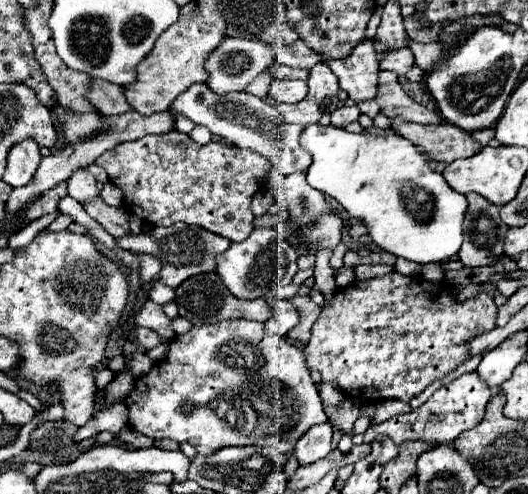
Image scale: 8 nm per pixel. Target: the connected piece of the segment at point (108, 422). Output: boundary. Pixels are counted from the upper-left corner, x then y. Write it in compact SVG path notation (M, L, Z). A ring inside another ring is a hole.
M117 403L105 411L101 411L97 417L93 417L87 425L83 425L77 433L75 433L75 441L83 441L83 439L89 439L93 437L95 433L99 431L111 431L111 433L119 433L125 425L127 425L127 407L123 407L123 403Z

